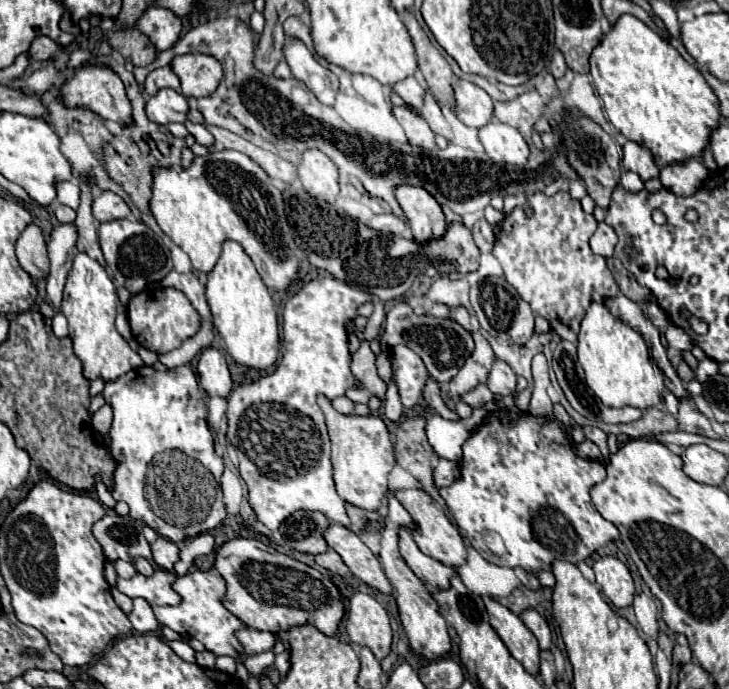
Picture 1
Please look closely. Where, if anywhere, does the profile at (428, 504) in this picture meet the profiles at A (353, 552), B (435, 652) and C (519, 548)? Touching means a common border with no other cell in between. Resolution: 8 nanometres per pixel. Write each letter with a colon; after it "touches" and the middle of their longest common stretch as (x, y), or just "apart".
A: apart
B: touches (405, 509)
C: touches (461, 535)

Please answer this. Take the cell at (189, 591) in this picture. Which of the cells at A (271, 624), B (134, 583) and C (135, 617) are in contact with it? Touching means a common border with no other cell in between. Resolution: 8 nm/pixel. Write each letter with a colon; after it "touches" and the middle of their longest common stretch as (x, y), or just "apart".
A: touches (223, 598)
B: touches (176, 592)
C: touches (155, 617)

